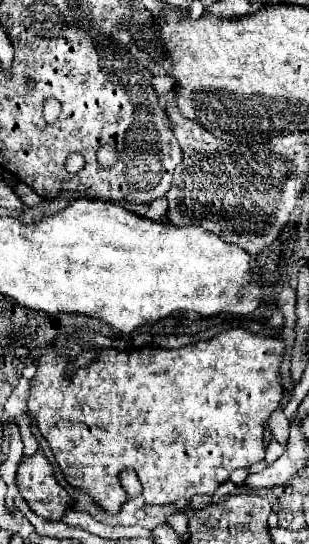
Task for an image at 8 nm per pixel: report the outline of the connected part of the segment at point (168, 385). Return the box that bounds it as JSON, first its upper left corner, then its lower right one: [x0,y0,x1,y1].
[28,328,286,512]

